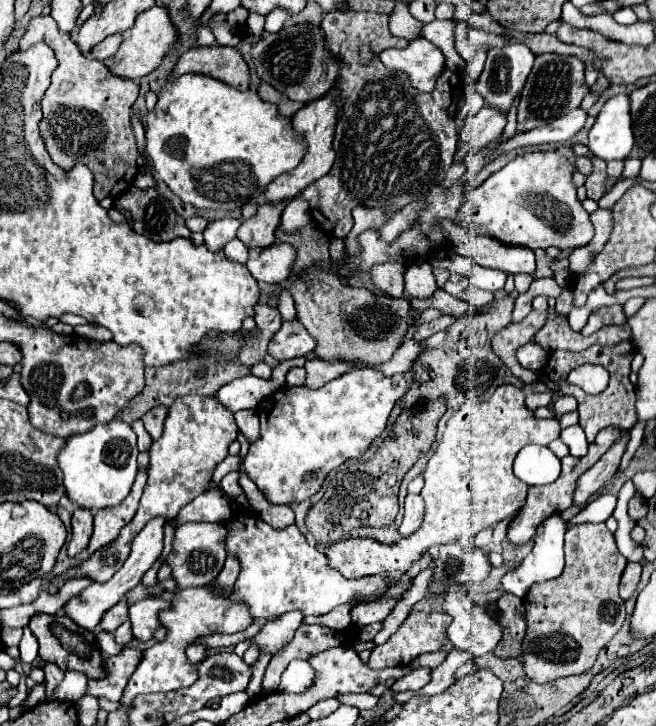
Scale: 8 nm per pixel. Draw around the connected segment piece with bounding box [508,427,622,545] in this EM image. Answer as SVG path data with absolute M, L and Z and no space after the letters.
M616 427L602 429L602 431L596 435L596 441L590 445L590 451L588 451L584 457L572 457L572 455L562 457L562 473L560 473L560 477L558 477L554 483L542 485L542 487L538 487L538 485L536 485L536 487L530 487L530 489L528 489L526 505L520 509L520 513L518 513L518 515L512 519L512 523L510 523L510 529L508 529L510 541L516 543L516 545L530 541L530 539L534 537L534 533L536 533L536 527L538 527L550 513L554 513L554 511L564 511L564 509L572 507L572 497L574 497L574 489L576 489L578 477L580 477L584 471L588 471L588 469L602 457L602 453L608 451L608 447L620 437L620 433L622 433L622 431L616 429Z

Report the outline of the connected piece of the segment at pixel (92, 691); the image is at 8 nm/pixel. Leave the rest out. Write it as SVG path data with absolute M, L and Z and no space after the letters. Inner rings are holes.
M124 647L118 655L108 657L106 665L104 665L106 677L96 679L96 681L88 681L86 695L106 697L110 701L120 701L130 675L134 673L136 665L140 663L140 657L142 657L142 651L130 649L130 647Z

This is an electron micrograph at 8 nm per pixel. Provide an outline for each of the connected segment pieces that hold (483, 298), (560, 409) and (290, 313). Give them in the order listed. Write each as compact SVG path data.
M472 287L472 289L466 291L464 299L474 307L474 311L480 311L484 305L492 303L492 293L488 293L488 291L480 291L480 289L474 289L474 287Z
M560 395L558 399L554 399L554 407L556 407L556 413L560 413L560 415L576 411L576 399L568 397L568 395Z
M284 291L282 293L282 297L280 297L280 303L278 303L278 311L280 311L280 315L282 315L282 321L292 321L292 319L296 319L296 309L294 309L294 299L292 299L292 295L288 293L288 291Z

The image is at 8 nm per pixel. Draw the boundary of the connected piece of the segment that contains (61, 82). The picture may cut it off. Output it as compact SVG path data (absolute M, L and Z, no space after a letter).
M50 15L30 21L28 31L20 39L20 47L30 49L40 41L46 41L58 59L50 87L42 97L40 121L40 135L52 161L62 169L72 169L76 163L92 169L96 175L98 199L122 195L132 187L138 173L138 145L130 127L130 107L138 97L138 83L126 77L116 77L98 59L84 57L72 35L60 33Z

